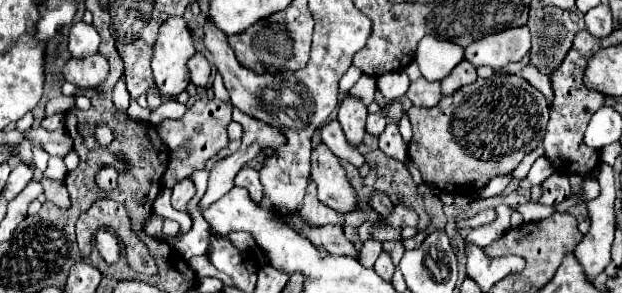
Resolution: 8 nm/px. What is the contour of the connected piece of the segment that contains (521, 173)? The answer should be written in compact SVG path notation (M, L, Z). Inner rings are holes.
M539 145L539 149L535 149L535 153L529 153L529 155L525 155L525 159L517 165L517 169L511 173L511 177L515 179L515 181L521 181L521 179L525 179L527 177L527 171L531 169L531 165L533 165L533 161L537 159L537 157L541 157L543 155L543 147Z

